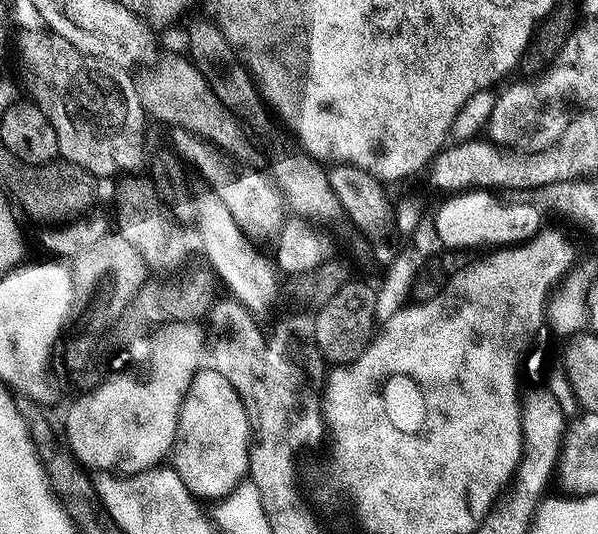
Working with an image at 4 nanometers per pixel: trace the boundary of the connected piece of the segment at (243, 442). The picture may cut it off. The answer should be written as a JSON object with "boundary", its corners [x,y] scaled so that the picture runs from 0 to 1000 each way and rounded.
{"boundary":[[[341,687],[328,699],[316,717],[309,747],[303,755],[303,770],[296,785],[296,815],[283,850],[284,876],[309,904],[309,912],[328,934],[353,931],[365,934],[378,923],[388,923],[401,901],[415,891],[415,867],[418,837],[418,796],[411,783],[410,762],[396,732],[385,723],[383,712],[365,699],[360,689]]]}

